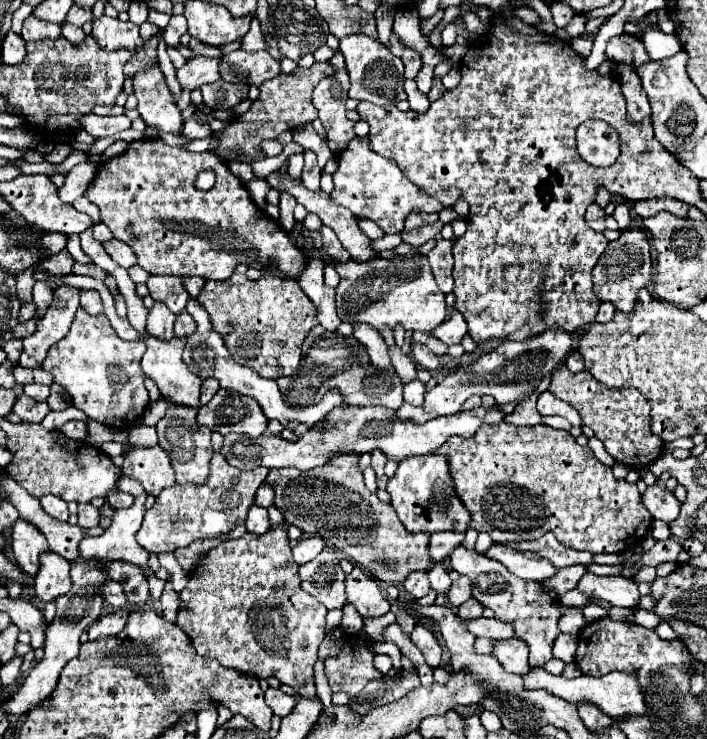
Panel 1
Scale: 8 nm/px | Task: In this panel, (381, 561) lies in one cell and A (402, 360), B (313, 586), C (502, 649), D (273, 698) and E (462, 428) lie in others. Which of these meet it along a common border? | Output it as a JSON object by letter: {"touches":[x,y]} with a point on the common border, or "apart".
{"A":"apart","B":{"touches":[334,550]},"C":"apart","D":"apart","E":{"touches":[319,466]}}

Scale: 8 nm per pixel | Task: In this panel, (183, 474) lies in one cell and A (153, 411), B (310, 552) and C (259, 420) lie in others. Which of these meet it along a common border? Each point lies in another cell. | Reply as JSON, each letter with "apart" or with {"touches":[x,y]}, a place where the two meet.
{"A":{"touches":[163,414]},"B":"apart","C":{"touches":[202,424]}}

